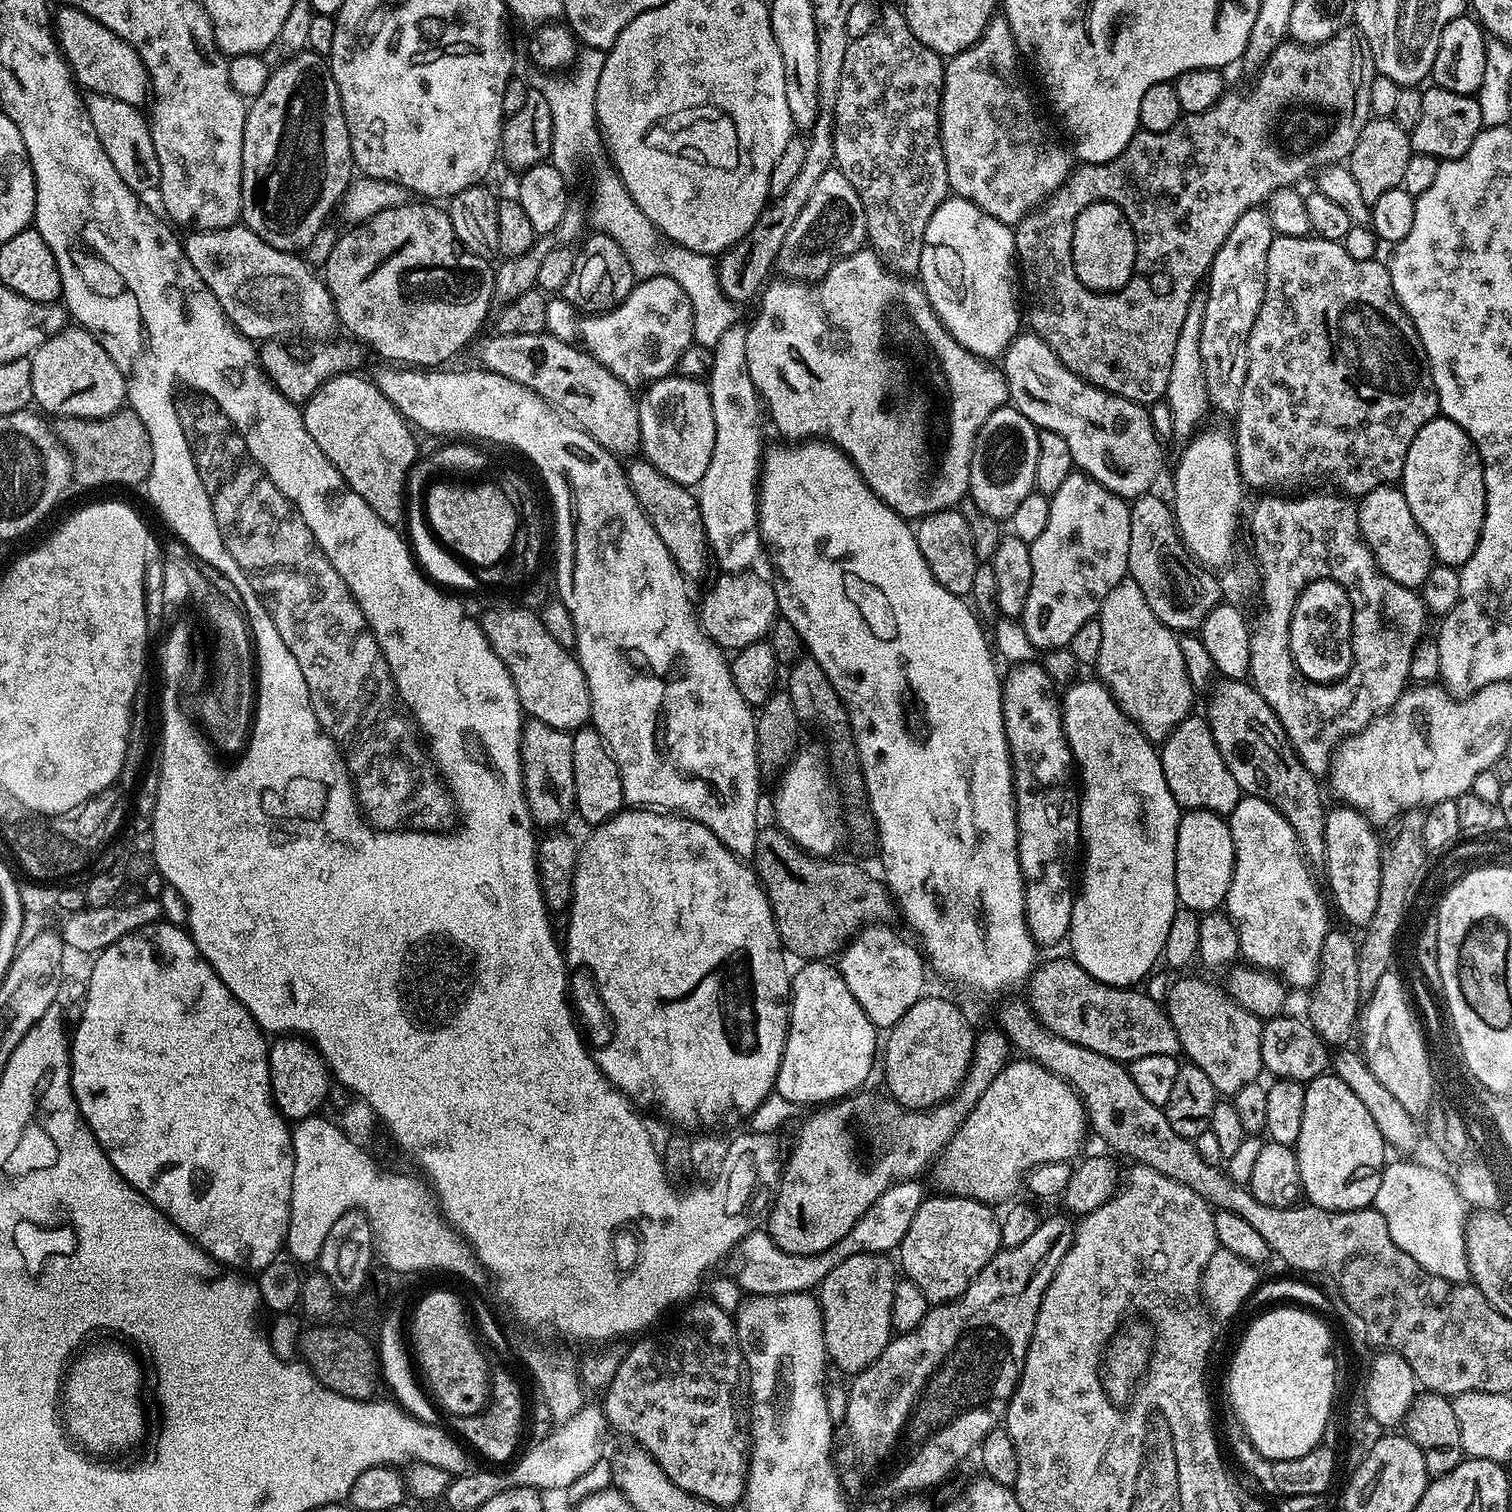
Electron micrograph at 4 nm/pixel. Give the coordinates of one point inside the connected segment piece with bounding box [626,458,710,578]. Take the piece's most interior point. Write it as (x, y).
(674, 510)

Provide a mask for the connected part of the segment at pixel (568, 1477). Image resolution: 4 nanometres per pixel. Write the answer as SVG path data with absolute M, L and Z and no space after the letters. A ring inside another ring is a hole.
M585 1405L585 1408L574 1414L573 1418L561 1421L557 1428L555 1433L544 1437L524 1456L522 1454L519 1457L520 1462L513 1465L512 1478L517 1488L534 1488L539 1492L571 1489L603 1457L602 1434L605 1429L607 1430L608 1423L597 1405Z

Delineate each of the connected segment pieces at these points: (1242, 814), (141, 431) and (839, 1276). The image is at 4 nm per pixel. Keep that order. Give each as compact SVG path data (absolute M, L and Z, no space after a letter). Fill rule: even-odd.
M1241 795L1240 801L1238 802L1238 806L1234 806L1234 810L1229 814L1229 816L1226 817L1228 821L1228 829L1230 830L1230 834L1232 835L1232 841L1234 842L1234 874L1232 875L1232 881L1230 882L1230 890L1228 891L1228 899L1226 901L1226 911L1229 916L1231 916L1232 921L1234 922L1234 926L1238 930L1238 942L1240 943L1240 956L1243 957L1251 967L1257 969L1257 970L1263 970L1265 973L1268 974L1275 974L1285 985L1291 986L1293 984L1296 988L1305 988L1305 990L1311 989L1313 985L1315 985L1315 982L1320 977L1320 955L1322 954L1322 942L1326 938L1326 934L1328 931L1330 931L1330 923L1328 924L1328 908L1329 905L1326 903L1326 896L1325 893L1322 891L1320 893L1320 888L1318 885L1316 885L1316 880L1314 877L1312 877L1312 872L1308 867L1310 867L1309 861L1306 859L1300 843L1298 842L1298 838L1294 834L1294 830L1290 826L1290 822L1288 819L1286 819L1285 816L1282 814L1278 814L1278 810L1274 810L1274 806L1270 806L1266 802L1262 802L1262 798L1254 798L1253 796L1246 796Z
M121 410L101 420L59 421L58 435L68 449L74 467L74 480L84 488L104 488L107 484L143 485L150 474L154 454L150 434L142 426L142 418L131 410Z
M859 1252L839 1263L830 1271L818 1287L820 1313L824 1316L824 1346L829 1357L836 1359L836 1364L847 1374L860 1372L870 1366L886 1350L889 1340L894 1335L892 1326L892 1307L894 1306L894 1286L898 1279L898 1268L888 1261L887 1255L878 1252Z

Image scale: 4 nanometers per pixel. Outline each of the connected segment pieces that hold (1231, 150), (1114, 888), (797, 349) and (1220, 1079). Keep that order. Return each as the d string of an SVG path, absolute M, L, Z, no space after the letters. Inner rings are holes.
M1364 37L1360 40L1360 60L1266 60L1255 73L1256 81L1249 92L1225 91L1211 106L1201 112L1189 112L1181 115L1179 122L1165 132L1137 131L1132 141L1122 150L1118 158L1105 164L1081 163L1068 177L1068 181L1056 191L1051 199L1044 202L1043 206L1032 212L1019 224L1015 225L1016 255L1018 261L1018 276L1022 281L1022 304L1026 309L1026 324L1036 335L1055 350L1058 358L1074 374L1078 374L1089 384L1098 386L1115 396L1126 398L1135 404L1151 406L1163 401L1166 397L1166 386L1170 382L1170 366L1174 362L1174 346L1178 346L1178 334L1182 331L1182 321L1186 319L1186 310L1190 310L1192 293L1201 287L1202 278L1207 277L1222 242L1226 242L1226 234L1234 230L1234 222L1246 214L1246 210L1263 205L1271 193L1283 188L1293 187L1303 176L1311 176L1317 170L1326 168L1330 164L1347 161L1348 155L1354 150L1354 142L1358 142L1358 134L1362 134L1362 126L1372 116L1370 106L1370 86L1378 75L1376 63L1372 57L1370 46ZM1107 200L1116 203L1125 212L1130 226L1136 232L1136 265L1132 277L1119 292L1092 292L1075 276L1071 256L1071 236L1074 230L1075 219L1091 203Z
M1077 679L1069 683L1062 692L1062 715L1064 718L1064 737L1072 751L1072 759L1078 769L1078 780L1082 785L1080 797L1080 839L1082 841L1082 872L1084 881L1079 881L1078 891L1072 902L1072 917L1070 930L1066 937L1067 943L1072 943L1071 959L1080 964L1094 978L1119 988L1139 985L1139 980L1157 963L1161 963L1166 946L1166 934L1170 931L1170 918L1174 918L1178 901L1176 899L1176 839L1182 809L1177 804L1174 794L1170 794L1170 786L1166 786L1166 774L1162 774L1162 762L1157 745L1145 736L1138 725L1127 716L1117 704L1112 691L1099 679Z
M865 246L849 256L841 256L833 264L836 265L832 269L829 267L823 275L816 278L821 280L816 280L813 284L807 284L804 281L807 279L804 278L773 279L758 297L760 313L753 318L752 324L747 325L744 357L746 370L750 370L750 378L760 394L761 401L766 405L767 415L768 412L772 415L777 430L782 435L789 436L792 439L789 441L808 442L813 438L819 438L840 448L862 474L866 486L870 486L872 493L899 516L919 518L947 508L956 508L960 501L968 496L972 451L976 445L977 434L982 430L986 418L994 414L994 410L1003 408L1009 403L1008 383L1003 371L995 363L978 357L961 346L936 316L921 285L915 279L893 271L871 247Z
M1196 976L1176 980L1168 992L1166 1011L1180 1039L1183 1055L1214 1082L1217 1093L1231 1098L1242 1086L1261 1079L1264 1063L1260 1035L1264 1025L1261 1017L1233 1000L1221 985L1220 988Z

